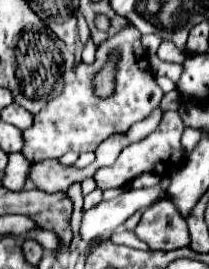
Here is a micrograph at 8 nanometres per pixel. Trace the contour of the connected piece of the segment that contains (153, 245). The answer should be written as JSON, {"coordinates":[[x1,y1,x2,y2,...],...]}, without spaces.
{"coordinates":[[163,196,159,202,155,202,155,206,149,206,143,212,135,234,143,242,147,242,151,250,175,250,189,246,187,224,167,196]]}

